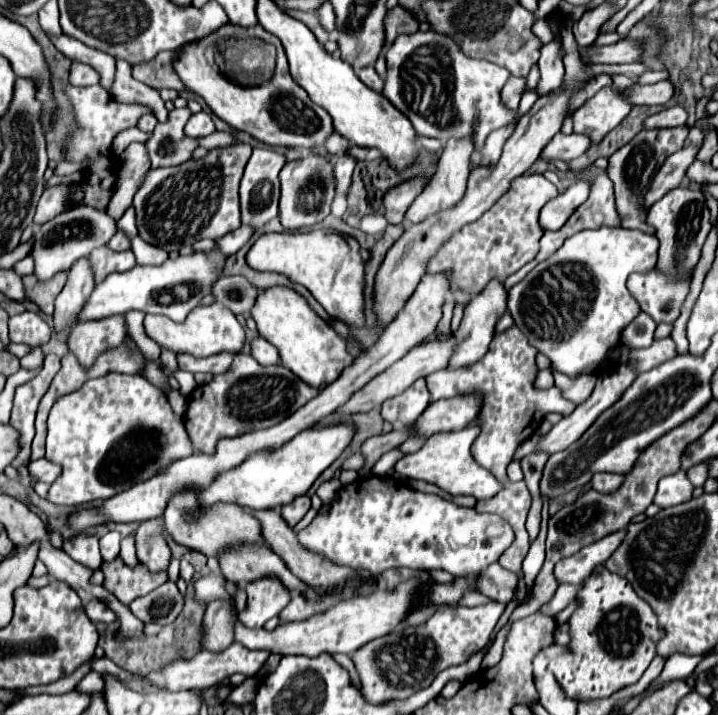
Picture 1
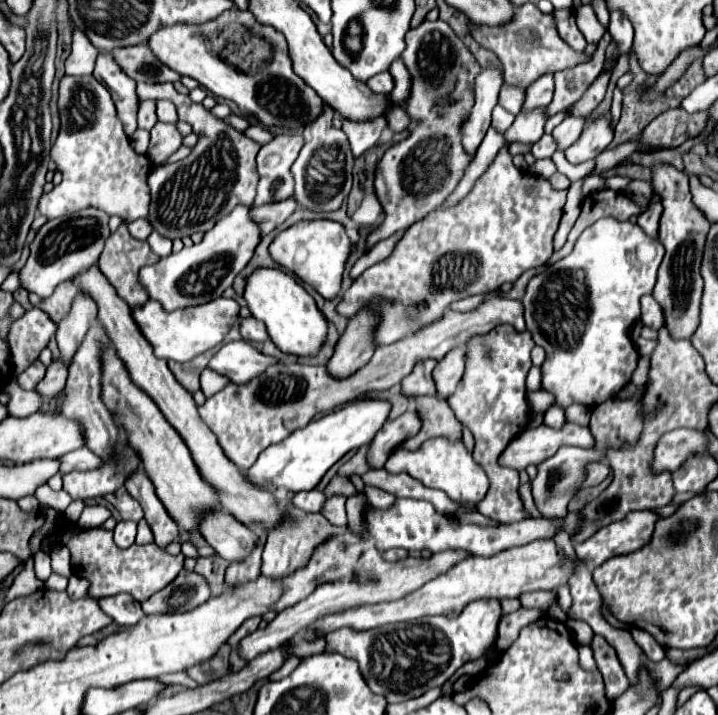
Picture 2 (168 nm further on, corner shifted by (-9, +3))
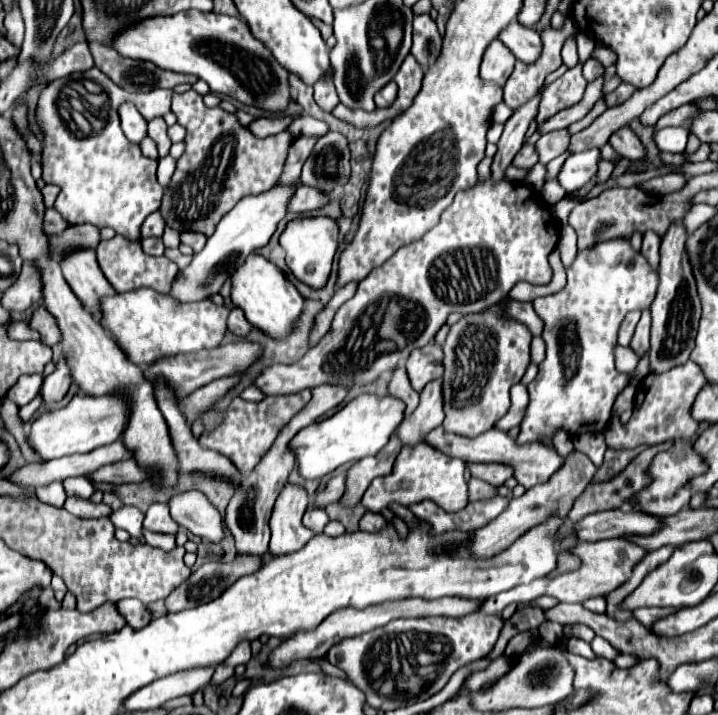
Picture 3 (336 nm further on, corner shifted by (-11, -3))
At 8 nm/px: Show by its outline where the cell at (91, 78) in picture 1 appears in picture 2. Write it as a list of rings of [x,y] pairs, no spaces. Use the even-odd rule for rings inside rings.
[[[75,30],[73,48],[69,58],[65,60],[65,74],[71,74],[71,76],[91,74],[95,68],[97,54],[99,50],[89,42],[89,38],[81,30]]]

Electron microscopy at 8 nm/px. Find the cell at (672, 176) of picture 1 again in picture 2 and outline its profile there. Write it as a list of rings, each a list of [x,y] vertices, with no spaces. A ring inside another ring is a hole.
[[[649,204],[647,212],[643,212],[637,220],[637,224],[643,228],[643,232],[647,236],[653,236],[657,238],[657,230],[659,230],[659,218],[661,218],[661,212],[663,212],[663,206],[661,204]]]

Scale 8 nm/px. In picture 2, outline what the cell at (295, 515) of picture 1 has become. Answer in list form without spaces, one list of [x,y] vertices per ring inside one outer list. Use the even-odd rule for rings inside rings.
[[[307,490],[307,492],[297,492],[293,498],[293,504],[305,512],[321,512],[325,504],[325,494],[321,490]]]

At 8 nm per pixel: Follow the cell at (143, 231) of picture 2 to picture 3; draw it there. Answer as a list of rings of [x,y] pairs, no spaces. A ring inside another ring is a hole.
[[[153,212],[147,216],[147,220],[143,222],[141,226],[141,238],[149,238],[149,236],[155,236],[155,238],[161,238],[163,236],[163,218],[159,218],[159,212]]]

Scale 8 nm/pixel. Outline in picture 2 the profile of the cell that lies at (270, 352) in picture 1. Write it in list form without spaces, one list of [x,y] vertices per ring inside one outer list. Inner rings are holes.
[[[249,316],[249,318],[241,318],[239,332],[241,332],[241,336],[243,336],[247,342],[253,342],[253,340],[259,340],[259,342],[269,340],[269,336],[267,336],[267,332],[265,332],[265,326],[263,326],[259,320],[251,318],[251,316]]]

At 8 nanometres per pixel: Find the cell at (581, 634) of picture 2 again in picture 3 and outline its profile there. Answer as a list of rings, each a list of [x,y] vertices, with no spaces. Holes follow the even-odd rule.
[[[597,635],[591,641],[591,648],[595,655],[603,656],[603,658],[606,658],[607,660],[613,660],[613,658],[619,654],[617,650],[613,650],[613,646],[611,646],[607,640]]]

